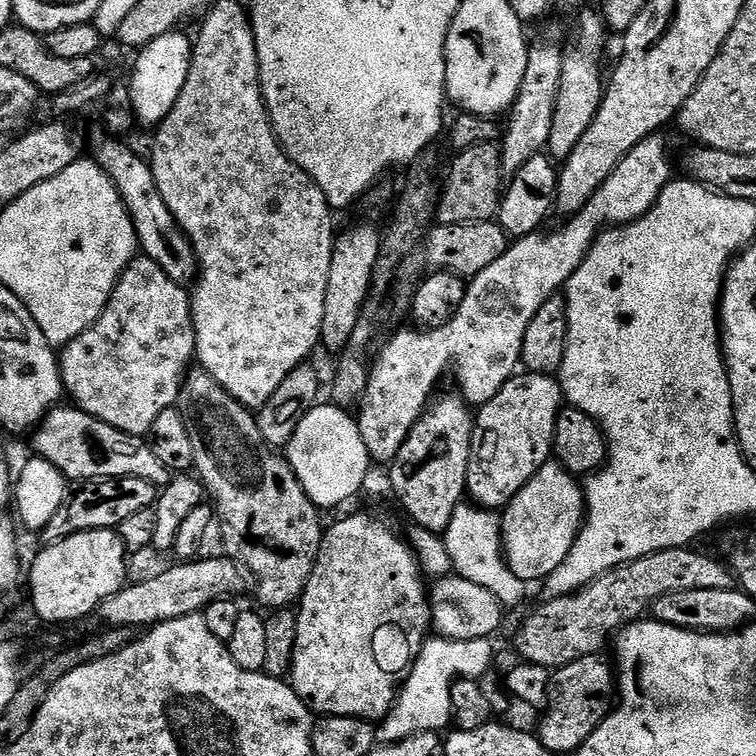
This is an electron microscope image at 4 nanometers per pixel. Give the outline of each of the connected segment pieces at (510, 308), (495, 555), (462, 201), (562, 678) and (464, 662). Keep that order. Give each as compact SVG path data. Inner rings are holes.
M660 134L647 136L637 148L630 150L630 154L622 158L622 162L618 162L614 174L606 178L606 182L592 195L590 202L586 202L584 209L564 222L557 232L545 231L543 234L519 237L509 247L507 254L498 258L498 262L494 262L494 266L486 266L482 274L471 277L462 306L449 324L427 330L408 326L405 332L394 333L385 342L384 349L375 353L368 389L358 407L358 423L362 441L377 465L387 465L402 450L406 438L428 408L437 391L435 388L447 374L448 368L452 368L457 382L460 383L459 395L472 406L490 402L490 398L494 398L494 394L498 394L498 390L506 386L508 379L517 375L522 364L522 338L526 338L526 326L530 326L534 314L538 314L545 302L567 285L568 279L576 273L601 232L609 226L629 224L645 216L658 202L665 186L672 183L674 173L672 164L668 161L668 148L664 145L662 137Z
M461 502L454 510L454 518L450 526L442 534L446 542L446 550L450 550L450 562L455 575L474 582L474 586L486 586L494 598L512 610L524 600L525 581L518 579L508 568L504 554L504 537L502 520L499 515L485 510L471 502Z
M481 142L470 146L469 148L457 151L455 153L456 161L452 164L452 169L448 172L448 177L445 180L442 180L442 191L439 193L439 204L436 207L436 217L435 219L442 224L477 224L483 220L493 219L499 213L500 210L500 201L502 199L502 189L506 184L506 177L504 174L504 167L502 166L502 158L500 157L500 149L495 143L492 142Z
M599 655L587 656L578 662L570 662L566 666L555 669L551 673L549 682L549 694L547 704L542 708L544 717L540 720L540 729L538 735L542 746L546 746L546 750L550 750L553 754L560 752L579 753L580 748L592 737L594 730L598 730L598 726L614 707L614 701L618 696L618 676L614 671L613 665L608 664Z
M425 639L418 658L414 661L392 706L378 728L378 736L384 744L397 744L407 736L420 732L440 732L453 723L450 690L461 678L472 678L475 672L484 672L492 664L492 643L487 640Z

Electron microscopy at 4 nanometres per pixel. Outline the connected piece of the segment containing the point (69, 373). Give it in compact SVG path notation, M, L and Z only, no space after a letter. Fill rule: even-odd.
M142 254L137 255L136 259L129 264L128 269L120 276L120 281L116 284L115 291L112 292L112 297L108 299L108 304L104 307L104 313L87 330L82 334L78 334L78 338L74 338L69 344L65 344L58 356L64 391L69 397L72 395L71 403L75 407L81 408L86 414L90 414L118 430L142 437L147 437L151 433L154 424L158 422L161 414L179 401L181 389L190 371L188 363L193 363L195 360L196 331L192 321L192 297L189 289L185 285L174 282L174 278L169 278L159 266L154 262L150 262L150 258L146 258Z

